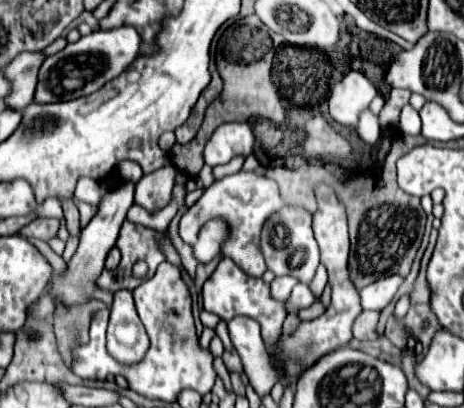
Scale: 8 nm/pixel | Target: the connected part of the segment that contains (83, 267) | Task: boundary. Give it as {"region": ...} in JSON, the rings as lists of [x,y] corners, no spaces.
{"region":[[[121,181],[117,187],[109,189],[101,203],[99,203],[99,211],[95,213],[95,217],[89,221],[89,225],[81,231],[81,241],[77,247],[77,253],[71,257],[69,261],[69,269],[65,277],[57,277],[53,275],[53,289],[51,295],[55,295],[57,299],[61,299],[65,305],[75,305],[75,303],[85,303],[87,299],[99,299],[103,303],[109,303],[109,307],[113,305],[113,293],[109,291],[101,291],[95,285],[95,277],[103,271],[105,267],[105,259],[107,253],[115,247],[115,241],[119,237],[119,229],[125,221],[125,215],[129,211],[129,207],[133,205],[133,193],[135,193],[135,183],[133,181]]]}

